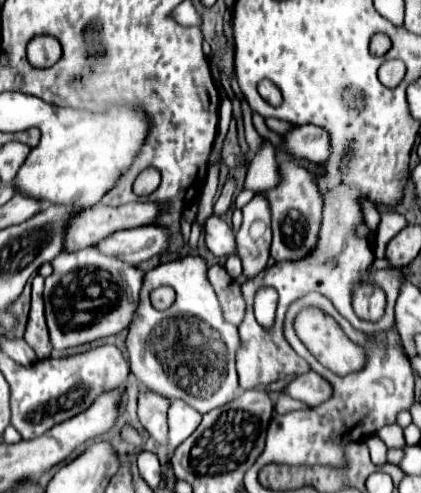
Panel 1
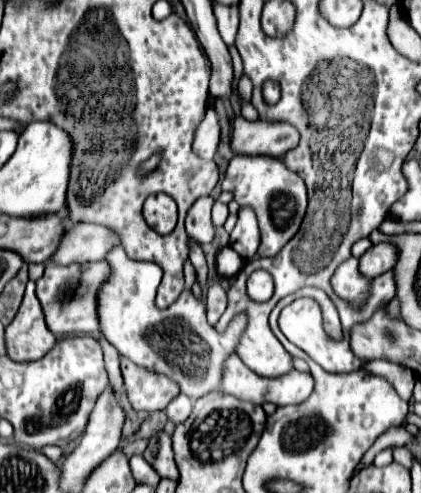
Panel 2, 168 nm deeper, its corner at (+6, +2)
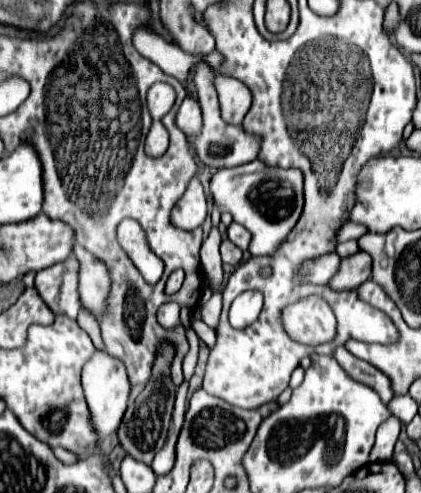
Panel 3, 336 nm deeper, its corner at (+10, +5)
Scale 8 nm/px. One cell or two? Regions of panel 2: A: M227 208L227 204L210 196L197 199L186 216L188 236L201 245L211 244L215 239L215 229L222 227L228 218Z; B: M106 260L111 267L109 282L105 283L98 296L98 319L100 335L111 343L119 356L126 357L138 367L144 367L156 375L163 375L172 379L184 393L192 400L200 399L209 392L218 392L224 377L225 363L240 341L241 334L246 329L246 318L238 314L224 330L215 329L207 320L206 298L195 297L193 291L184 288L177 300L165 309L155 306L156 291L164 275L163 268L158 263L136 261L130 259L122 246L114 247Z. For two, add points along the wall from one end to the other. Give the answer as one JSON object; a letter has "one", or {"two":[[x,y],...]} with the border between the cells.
{"A":{"two":[[214,200],[211,206],[211,220],[215,228]]},"B":"one"}

